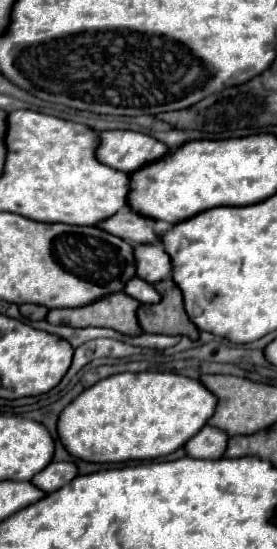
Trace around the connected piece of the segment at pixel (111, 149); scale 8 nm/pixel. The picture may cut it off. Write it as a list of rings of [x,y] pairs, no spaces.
[[[103,130],[99,132],[99,148],[95,156],[101,164],[131,174],[167,152],[169,148],[153,136],[131,130]]]

